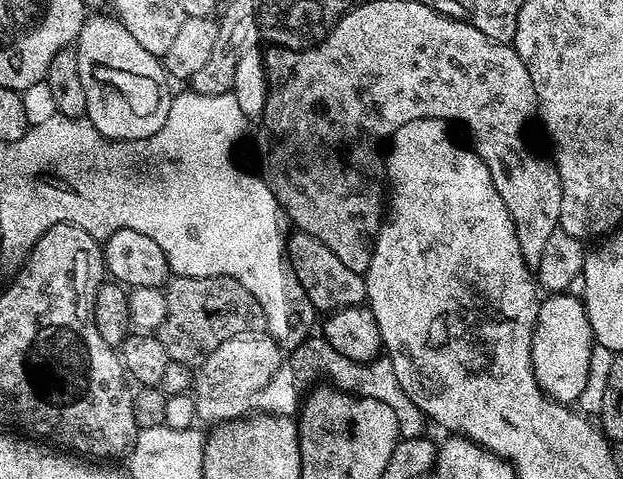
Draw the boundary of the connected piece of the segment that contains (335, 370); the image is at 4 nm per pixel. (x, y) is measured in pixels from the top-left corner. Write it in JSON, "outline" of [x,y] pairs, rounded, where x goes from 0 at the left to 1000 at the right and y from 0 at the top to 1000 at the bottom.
{"outline":[[[512,697],[494,701],[475,727],[465,729],[464,741],[441,775],[433,797],[411,823],[406,837],[408,850],[437,864],[465,862],[469,858],[465,852],[472,854],[482,841],[488,820],[507,797],[512,797],[504,797],[504,793],[512,793],[517,785],[525,791],[520,795],[530,797],[549,816],[586,831],[599,831],[605,839],[618,839],[618,848],[624,848],[624,856],[631,864],[637,864],[642,912],[657,916],[681,908],[682,871],[679,860],[669,848],[663,848],[657,823],[650,823],[650,814],[644,814],[644,797],[637,797],[637,781],[631,781],[628,752],[604,747],[594,752],[591,760],[567,756],[567,747],[554,747],[554,739],[541,739],[541,731],[535,731],[535,722],[528,722],[528,714]]]}

